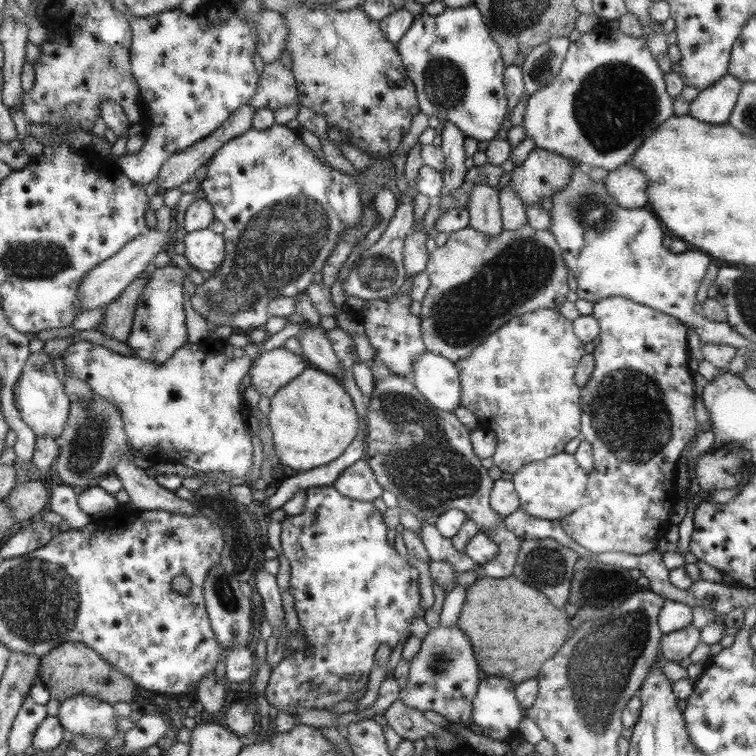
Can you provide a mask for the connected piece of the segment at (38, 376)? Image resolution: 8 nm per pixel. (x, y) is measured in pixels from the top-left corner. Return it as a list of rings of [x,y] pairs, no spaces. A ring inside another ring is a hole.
[[[45,352],[31,353],[23,365],[15,383],[13,394],[16,409],[21,420],[35,433],[35,436],[61,436],[70,409],[70,400],[64,393],[62,380],[57,378],[50,355]]]

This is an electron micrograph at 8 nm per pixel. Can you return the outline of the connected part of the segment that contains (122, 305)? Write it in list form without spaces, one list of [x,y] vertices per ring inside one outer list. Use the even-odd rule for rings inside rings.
[[[142,272],[123,289],[114,301],[105,307],[103,321],[100,325],[104,336],[115,338],[119,342],[127,341],[128,334],[132,330],[137,301],[149,279],[147,272]]]

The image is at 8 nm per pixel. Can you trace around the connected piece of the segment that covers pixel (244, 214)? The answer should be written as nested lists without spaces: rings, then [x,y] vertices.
[[[273,124],[265,130],[253,130],[249,129],[240,137],[233,138],[221,148],[217,150],[207,162],[206,176],[199,180],[199,189],[203,190],[205,194],[205,200],[212,205],[212,213],[216,219],[224,226],[225,239],[225,260],[221,263],[221,270],[219,270],[219,280],[217,284],[213,282],[204,282],[201,285],[195,287],[195,291],[191,297],[189,297],[192,309],[195,309],[197,314],[200,314],[209,324],[210,328],[217,326],[231,326],[232,328],[241,328],[241,330],[247,330],[248,332],[253,328],[262,328],[265,324],[268,316],[266,315],[267,303],[275,297],[294,297],[296,293],[305,291],[308,285],[312,284],[312,275],[316,272],[320,272],[324,263],[331,256],[333,249],[336,248],[336,242],[340,240],[350,228],[353,228],[361,218],[363,213],[363,207],[361,198],[372,198],[373,194],[370,192],[364,193],[361,186],[363,183],[360,179],[346,174],[341,174],[340,171],[333,169],[329,163],[322,163],[311,153],[311,150],[307,148],[299,138],[297,138],[297,131],[290,130],[286,126],[279,126]]]

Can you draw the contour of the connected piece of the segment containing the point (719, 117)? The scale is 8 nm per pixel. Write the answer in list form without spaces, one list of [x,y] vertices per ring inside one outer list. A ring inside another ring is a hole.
[[[729,73],[698,92],[688,104],[691,118],[708,124],[725,124],[735,106],[742,82]]]

